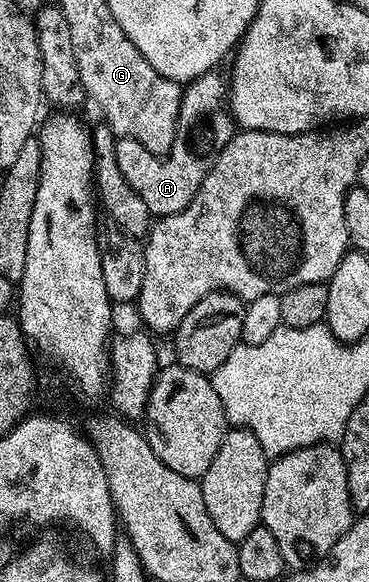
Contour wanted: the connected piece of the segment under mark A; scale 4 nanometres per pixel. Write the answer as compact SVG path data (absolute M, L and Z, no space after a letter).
M211 71L189 82L185 86L178 129L174 133L174 142L169 153L159 155L148 151L148 147L140 147L136 139L117 138L114 142L116 164L124 179L128 179L128 187L144 199L148 211L155 218L176 215L176 211L184 211L188 203L200 191L200 183L204 183L204 175L212 167L212 163L224 151L224 147L236 132L236 122L230 116L227 105L228 81L221 72Z

